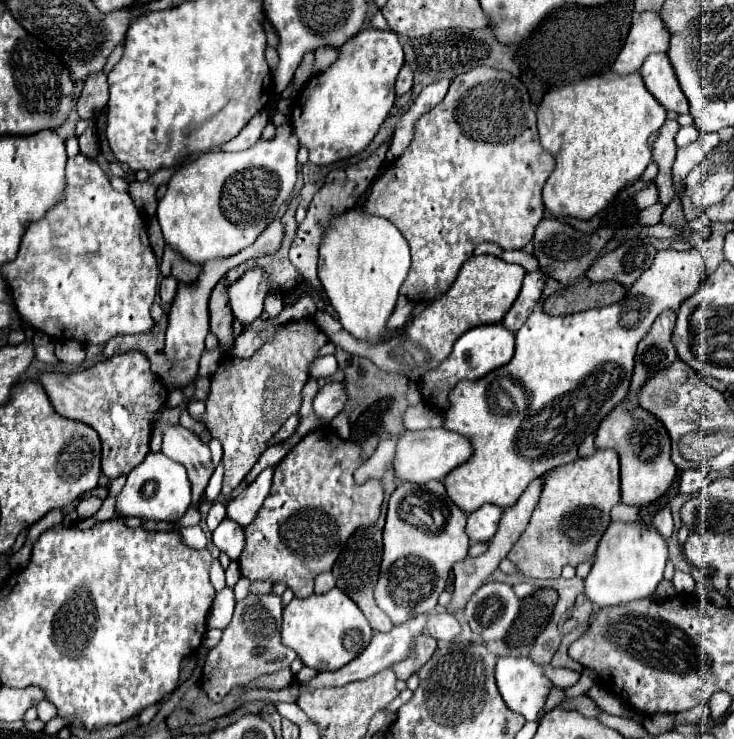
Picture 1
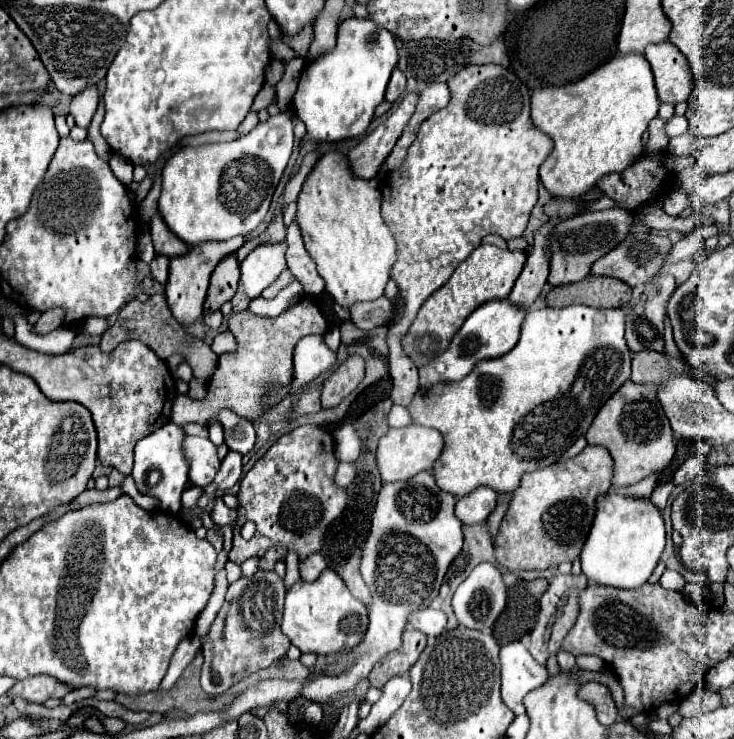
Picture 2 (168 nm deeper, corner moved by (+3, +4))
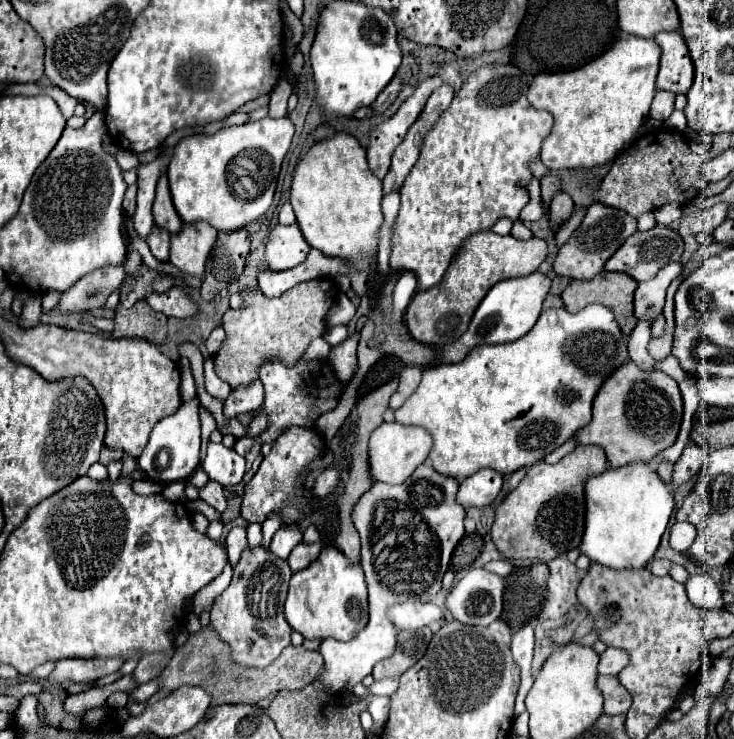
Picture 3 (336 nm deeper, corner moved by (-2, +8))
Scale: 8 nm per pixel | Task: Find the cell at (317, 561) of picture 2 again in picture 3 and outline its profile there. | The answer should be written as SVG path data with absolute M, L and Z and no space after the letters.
M299 543L293 551L291 551L291 555L287 557L287 563L289 563L289 567L291 567L291 571L295 573L295 571L301 571L301 569L305 569L309 563L313 563L317 557L319 557L319 551L321 551L321 543Z

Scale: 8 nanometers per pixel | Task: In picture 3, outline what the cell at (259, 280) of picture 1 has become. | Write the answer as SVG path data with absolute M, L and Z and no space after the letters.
M297 223L275 225L269 233L265 263L273 271L285 271L303 263L309 251L311 247L305 243L305 237L301 235L301 229L297 227Z

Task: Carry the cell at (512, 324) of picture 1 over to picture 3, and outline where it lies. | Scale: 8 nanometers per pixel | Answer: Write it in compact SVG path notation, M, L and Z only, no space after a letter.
M557 191L553 201L551 201L551 217L559 223L567 221L569 215L573 213L573 199L565 191Z

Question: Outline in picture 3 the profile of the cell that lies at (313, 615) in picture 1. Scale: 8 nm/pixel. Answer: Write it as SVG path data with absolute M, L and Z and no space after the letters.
M323 547L313 565L293 573L285 599L285 617L305 639L353 639L367 625L367 587L361 565L349 561L337 547Z

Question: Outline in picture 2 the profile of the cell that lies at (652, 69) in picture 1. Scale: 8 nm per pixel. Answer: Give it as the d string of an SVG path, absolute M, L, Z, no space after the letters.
M670 41L648 45L644 57L652 67L660 101L672 105L686 101L692 91L692 75L688 71L688 61L678 47Z

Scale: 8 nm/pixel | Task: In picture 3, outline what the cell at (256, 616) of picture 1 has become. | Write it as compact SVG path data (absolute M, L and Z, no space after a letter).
M247 547L239 563L233 567L229 587L215 599L211 609L211 625L219 637L231 645L233 661L247 667L267 667L291 643L291 625L285 621L283 603L291 579L289 565L265 547Z

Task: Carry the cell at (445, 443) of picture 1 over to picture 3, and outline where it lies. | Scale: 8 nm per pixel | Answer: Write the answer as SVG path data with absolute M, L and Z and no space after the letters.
M399 423L379 425L369 439L369 475L371 479L383 481L389 485L403 483L415 471L415 467L427 459L431 445L433 445L433 439L423 427L405 427Z

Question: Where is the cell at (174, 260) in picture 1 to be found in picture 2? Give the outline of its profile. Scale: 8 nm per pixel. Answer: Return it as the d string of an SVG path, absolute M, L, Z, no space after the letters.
M154 215L150 221L150 233L152 233L152 243L158 255L168 255L168 257L182 257L188 253L188 245L182 243L176 235L172 235L162 221L160 215Z

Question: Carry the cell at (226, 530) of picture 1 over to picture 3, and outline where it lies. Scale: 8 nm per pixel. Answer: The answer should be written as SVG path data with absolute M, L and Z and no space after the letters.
M207 481L207 485L203 485L201 489L199 489L199 497L205 501L205 503L209 503L213 509L217 509L219 513L223 513L225 511L225 507L227 507L227 501L225 501L225 497L223 497L223 487L221 485L217 485L217 481Z

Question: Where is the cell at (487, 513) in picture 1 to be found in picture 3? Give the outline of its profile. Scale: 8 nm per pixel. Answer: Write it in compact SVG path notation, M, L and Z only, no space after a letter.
M485 469L477 471L477 475L469 475L469 479L463 479L459 483L459 493L457 493L457 503L463 507L485 507L495 501L495 497L501 491L501 479L503 475Z

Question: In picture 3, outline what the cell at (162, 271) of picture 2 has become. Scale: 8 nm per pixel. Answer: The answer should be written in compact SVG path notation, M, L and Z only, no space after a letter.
M153 225L149 237L147 237L147 245L151 249L151 253L159 259L159 261L167 261L169 257L169 231Z

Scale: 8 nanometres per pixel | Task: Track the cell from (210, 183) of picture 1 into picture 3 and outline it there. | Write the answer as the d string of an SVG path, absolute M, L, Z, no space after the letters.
M265 117L255 123L221 127L213 135L183 137L167 167L173 205L185 223L207 221L217 231L237 231L261 217L275 193L281 161L289 151L295 127L287 117Z

